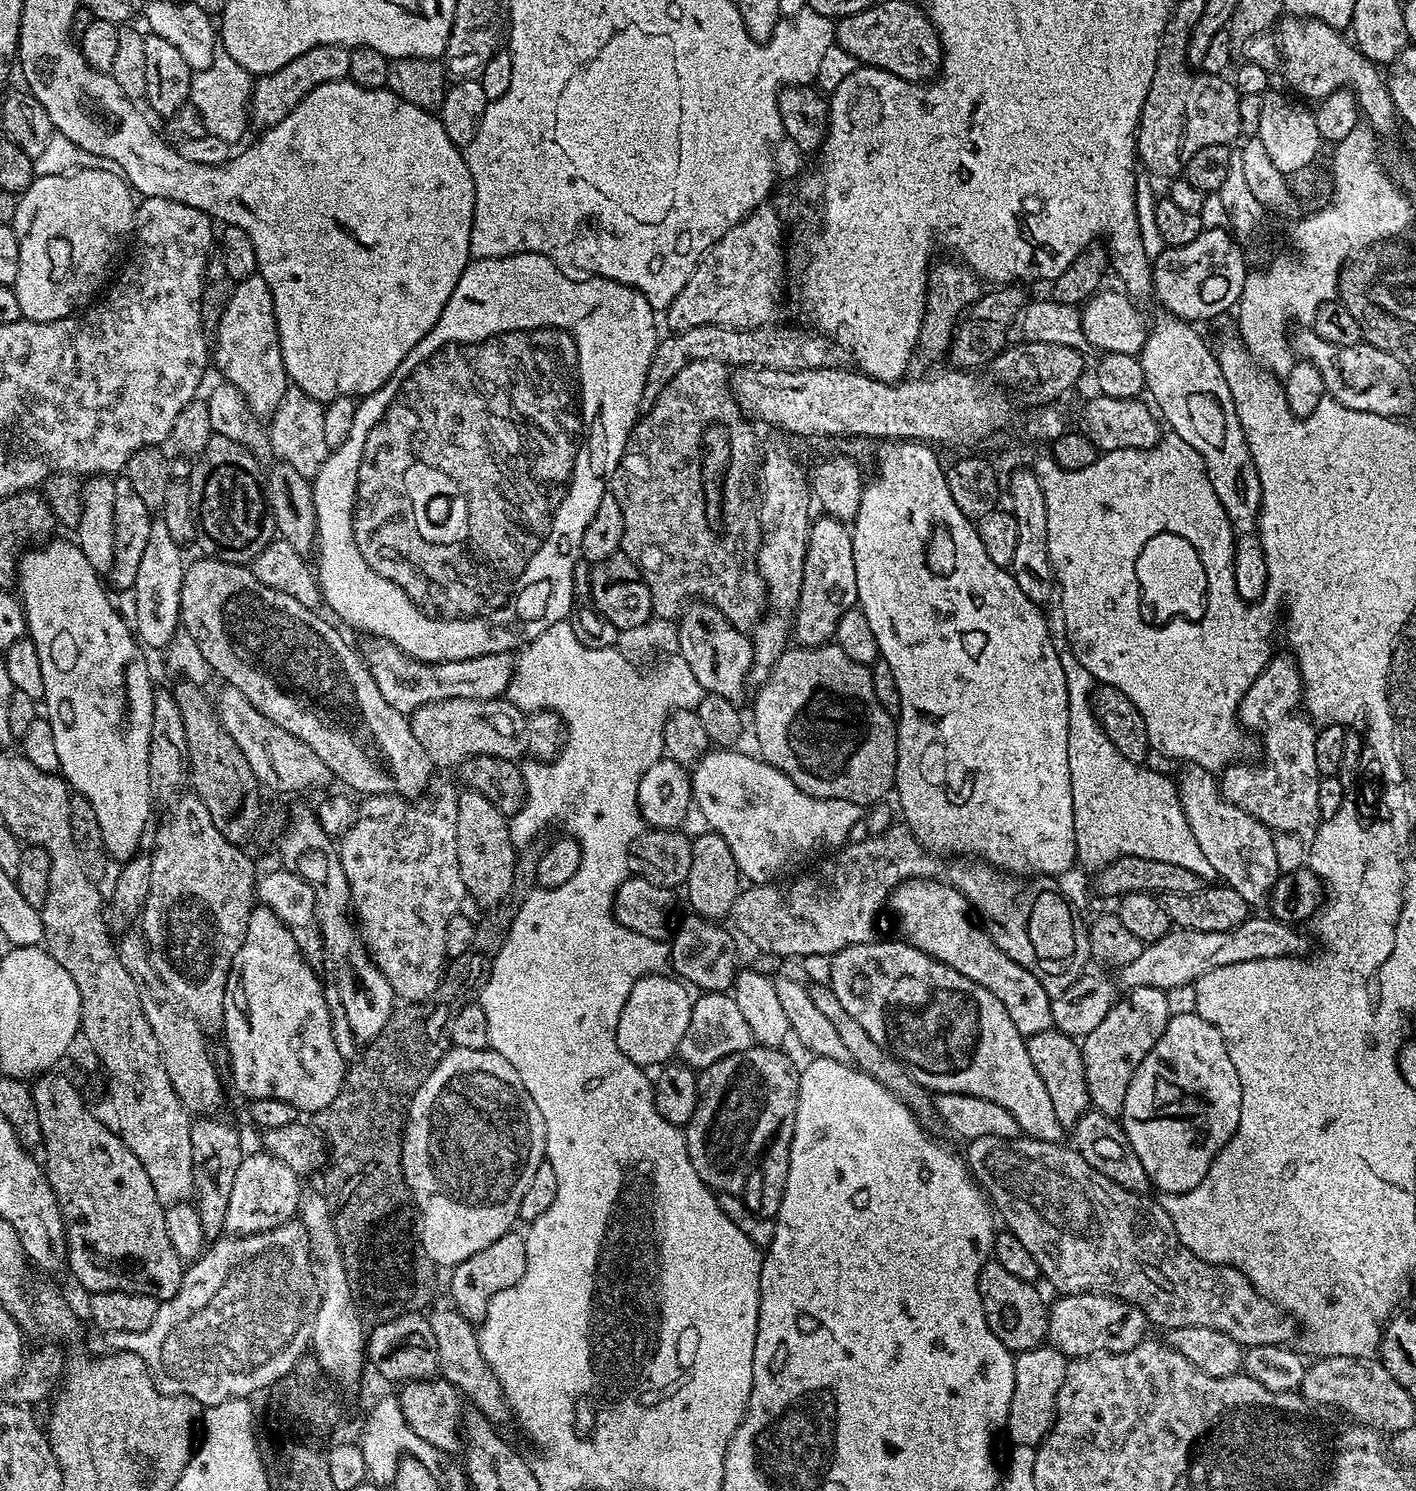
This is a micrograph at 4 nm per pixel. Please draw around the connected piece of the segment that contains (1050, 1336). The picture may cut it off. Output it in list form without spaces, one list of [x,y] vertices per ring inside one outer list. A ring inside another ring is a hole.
[[[1077,1292],[1064,1294],[1051,1305],[1048,1314],[1047,1339],[1051,1347],[1057,1348],[1069,1358],[1081,1356],[1098,1356],[1102,1352],[1128,1352],[1134,1346],[1143,1344],[1146,1339],[1144,1331],[1150,1328],[1150,1321],[1138,1306],[1134,1306],[1125,1300],[1119,1300],[1117,1296],[1101,1296],[1098,1292]]]

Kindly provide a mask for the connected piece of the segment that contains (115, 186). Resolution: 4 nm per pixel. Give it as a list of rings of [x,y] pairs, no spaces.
[[[108,166],[82,168],[63,176],[36,176],[32,185],[19,193],[11,222],[18,234],[18,278],[14,287],[21,317],[34,322],[54,322],[83,309],[107,278],[108,267],[119,254],[124,239],[127,236],[129,239],[136,219],[136,205],[128,181]]]

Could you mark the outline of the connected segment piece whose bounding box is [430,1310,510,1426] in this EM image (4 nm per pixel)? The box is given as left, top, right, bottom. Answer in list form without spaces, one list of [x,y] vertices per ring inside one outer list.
[[[447,1311],[431,1313],[430,1316],[440,1359],[439,1375],[452,1383],[459,1390],[461,1397],[471,1407],[478,1409],[491,1424],[503,1426],[507,1420],[510,1420],[508,1400],[504,1397],[504,1391],[494,1370],[488,1365],[482,1354],[480,1337],[473,1325],[459,1312]]]

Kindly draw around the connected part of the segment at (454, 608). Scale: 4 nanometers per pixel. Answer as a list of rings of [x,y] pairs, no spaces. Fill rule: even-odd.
[[[517,252],[514,256],[495,256],[492,260],[473,259],[469,263],[468,269],[458,278],[458,286],[454,286],[454,294],[450,294],[450,302],[446,302],[438,322],[426,334],[426,338],[422,338],[422,342],[418,342],[418,346],[414,346],[414,350],[410,350],[410,354],[406,354],[406,358],[398,366],[398,370],[394,370],[391,378],[377,392],[372,392],[357,403],[356,413],[354,414],[354,427],[350,429],[346,442],[342,442],[342,446],[329,451],[326,462],[320,467],[318,474],[311,477],[310,480],[312,497],[314,498],[314,510],[316,512],[314,548],[316,551],[315,556],[317,556],[316,560],[314,559],[314,568],[316,578],[320,583],[320,594],[323,603],[326,605],[326,608],[328,604],[329,610],[333,612],[331,615],[337,621],[345,620],[346,623],[353,624],[356,628],[361,628],[366,634],[371,634],[380,640],[390,641],[394,647],[411,656],[413,660],[420,660],[423,664],[441,664],[447,660],[469,660],[470,658],[478,658],[482,654],[519,650],[525,644],[530,643],[538,634],[545,632],[550,626],[569,619],[574,607],[572,571],[576,560],[581,559],[582,556],[580,550],[582,534],[586,530],[588,523],[594,518],[594,514],[598,510],[598,502],[602,502],[602,498],[606,494],[606,485],[609,483],[612,472],[622,458],[628,435],[632,433],[632,428],[641,415],[642,386],[646,386],[646,370],[650,370],[650,358],[654,358],[658,335],[656,336],[657,313],[650,306],[650,302],[646,302],[646,298],[637,288],[619,284],[617,280],[601,280],[599,278],[576,278],[580,280],[571,280],[567,275],[571,276],[561,265],[555,264],[554,261],[547,260],[546,257],[539,256],[533,252]],[[359,552],[362,554],[362,558],[366,558],[368,564],[375,567],[379,576],[387,577],[389,575],[388,563],[401,564],[400,572],[404,576],[410,575],[411,572],[417,572],[428,583],[420,588],[421,594],[424,595],[424,600],[421,599],[419,601],[420,610],[430,618],[434,618],[436,624],[448,625],[449,622],[456,622],[456,628],[460,628],[460,632],[444,632],[444,628],[420,628],[420,624],[416,624],[416,620],[412,620],[412,628],[408,628],[408,632],[404,632],[404,620],[396,620],[396,628],[392,628],[392,620],[388,620],[388,616],[392,616],[392,612],[376,612],[376,620],[380,620],[380,616],[384,616],[384,624],[372,624],[372,620],[368,620],[368,604],[372,604],[372,600],[368,600],[368,576],[364,576],[364,568],[360,568],[360,564],[356,564],[356,555]]]

